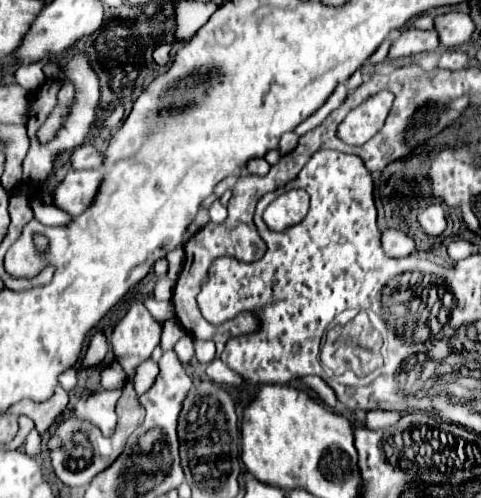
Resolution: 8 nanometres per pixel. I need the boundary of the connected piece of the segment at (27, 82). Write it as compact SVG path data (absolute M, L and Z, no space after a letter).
M34 62L34 64L22 64L20 68L16 68L16 72L14 72L14 78L16 78L16 82L22 86L22 88L26 88L26 90L34 90L34 86L40 86L44 80L46 80L46 76L44 76L44 72L42 72L42 62Z

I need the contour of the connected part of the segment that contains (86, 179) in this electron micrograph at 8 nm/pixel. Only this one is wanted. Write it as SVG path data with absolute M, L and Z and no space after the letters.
M68 170L64 180L54 188L54 206L70 216L82 214L82 210L94 200L100 180L100 170Z

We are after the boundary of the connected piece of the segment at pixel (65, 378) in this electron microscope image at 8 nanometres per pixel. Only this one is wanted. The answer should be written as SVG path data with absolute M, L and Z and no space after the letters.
M70 369L63 372L58 377L58 381L66 392L70 392L77 384L77 371L75 369Z

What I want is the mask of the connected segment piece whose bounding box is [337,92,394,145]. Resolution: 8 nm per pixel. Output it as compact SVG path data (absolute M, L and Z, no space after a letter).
M378 92L364 104L352 110L352 114L338 126L337 136L348 145L363 145L384 125L394 96L390 92Z

